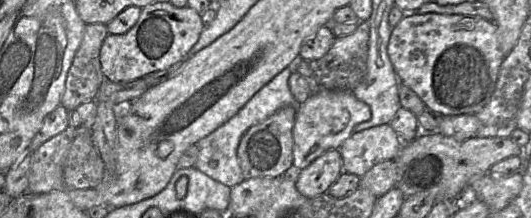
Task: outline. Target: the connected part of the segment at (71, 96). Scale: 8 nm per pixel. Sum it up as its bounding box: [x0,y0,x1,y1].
[61,24,109,111]

